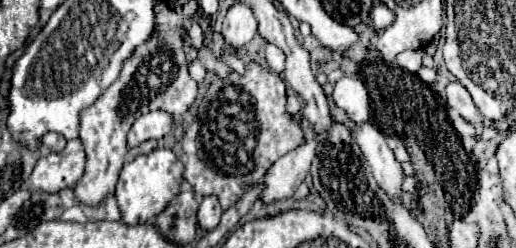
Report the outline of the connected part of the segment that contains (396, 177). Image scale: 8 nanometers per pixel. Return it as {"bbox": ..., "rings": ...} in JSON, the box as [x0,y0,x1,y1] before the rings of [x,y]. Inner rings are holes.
{"bbox":[347,120,413,210],"rings":[[[347,120],[347,126],[351,130],[351,136],[359,144],[363,156],[367,158],[367,162],[371,166],[371,172],[373,172],[373,176],[377,180],[377,184],[389,196],[399,196],[405,202],[405,206],[409,210],[413,210],[413,198],[407,192],[401,190],[401,182],[403,182],[401,164],[395,160],[391,148],[387,146],[387,140],[379,132],[379,128],[373,126],[371,122],[355,124],[351,120]]]}

